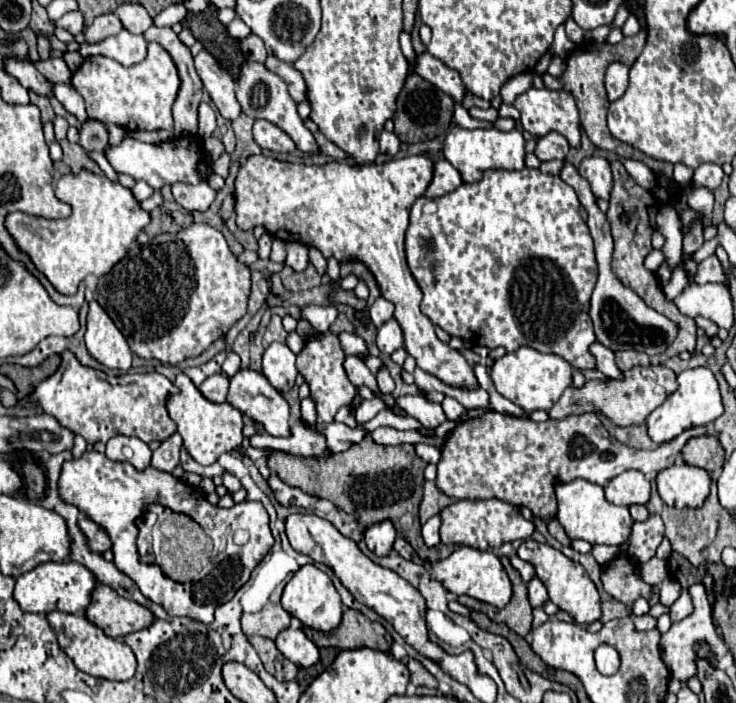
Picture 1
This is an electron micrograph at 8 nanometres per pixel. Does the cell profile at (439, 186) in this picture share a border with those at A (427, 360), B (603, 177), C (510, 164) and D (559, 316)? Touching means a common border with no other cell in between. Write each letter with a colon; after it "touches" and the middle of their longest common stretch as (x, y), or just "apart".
A: touches (432, 176)
B: apart
C: touches (453, 166)
D: touches (444, 194)

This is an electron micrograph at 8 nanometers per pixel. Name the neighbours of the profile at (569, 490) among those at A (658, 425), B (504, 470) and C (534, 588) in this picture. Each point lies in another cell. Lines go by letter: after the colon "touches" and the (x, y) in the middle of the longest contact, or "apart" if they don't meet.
A: apart
B: touches (570, 482)
C: apart

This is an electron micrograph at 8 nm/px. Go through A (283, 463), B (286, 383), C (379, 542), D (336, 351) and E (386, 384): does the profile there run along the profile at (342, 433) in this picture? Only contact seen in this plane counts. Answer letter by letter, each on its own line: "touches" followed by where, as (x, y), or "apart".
A: touches (351, 445)
B: apart
C: apart
D: touches (325, 423)
E: apart

